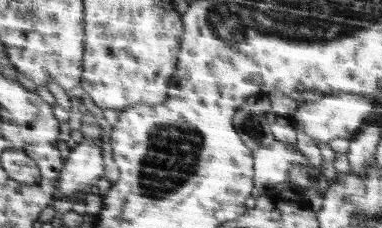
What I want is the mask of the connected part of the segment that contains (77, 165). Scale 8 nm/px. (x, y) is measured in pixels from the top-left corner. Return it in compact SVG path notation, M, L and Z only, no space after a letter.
M93 140L80 143L71 151L71 159L63 171L59 191L63 196L73 197L77 191L85 191L97 185L105 175L105 151Z

